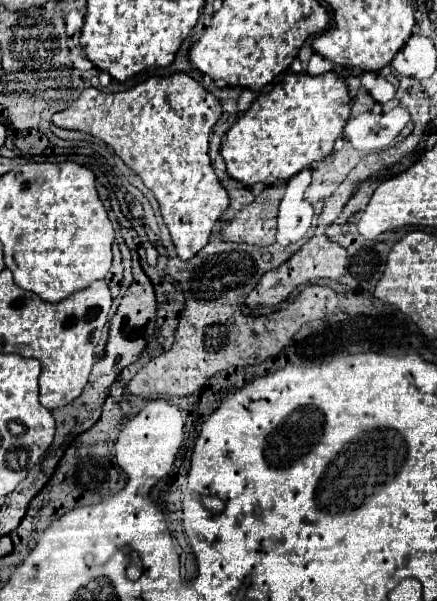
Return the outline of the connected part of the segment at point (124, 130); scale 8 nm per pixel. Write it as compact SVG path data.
M178 72L168 78L164 76L148 78L118 94L104 92L98 88L88 88L68 110L54 114L52 124L66 130L80 130L104 140L116 152L116 156L122 158L122 162L128 168L132 168L142 178L142 182L152 190L154 198L160 204L162 218L170 230L172 242L176 244L178 256L182 260L190 260L208 244L214 224L218 222L218 218L228 206L228 194L218 182L218 176L214 174L208 156L208 138L220 114L222 114L220 100L208 90L204 90L194 78Z

